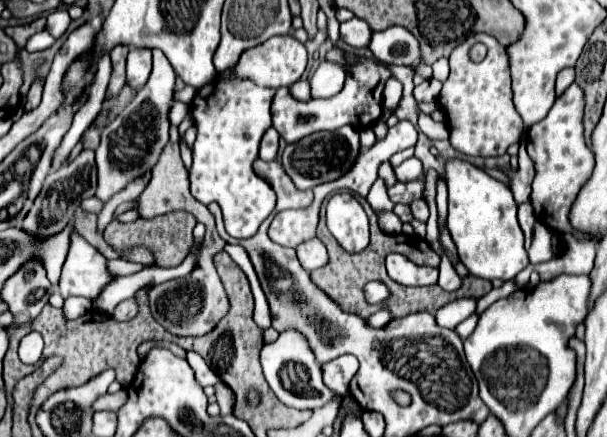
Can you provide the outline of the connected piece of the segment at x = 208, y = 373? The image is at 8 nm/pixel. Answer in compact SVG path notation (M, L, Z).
M187 351L187 361L191 365L191 369L195 371L195 379L197 383L201 383L201 387L207 387L207 385L215 385L219 379L219 375L203 361L201 355L193 353L193 351Z

